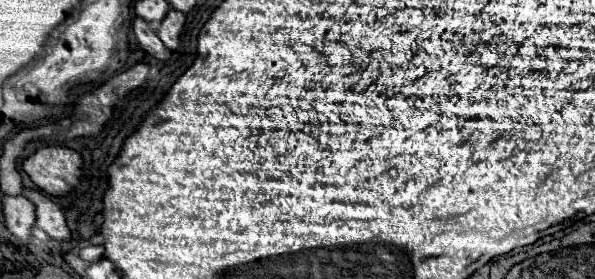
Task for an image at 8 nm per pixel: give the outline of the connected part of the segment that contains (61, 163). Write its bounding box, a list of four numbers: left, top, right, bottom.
[24,145,82,195]

